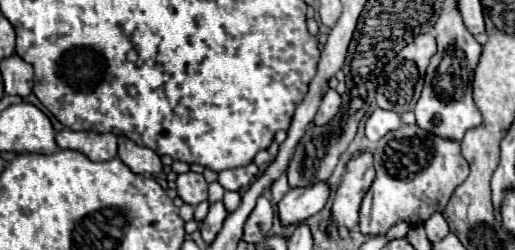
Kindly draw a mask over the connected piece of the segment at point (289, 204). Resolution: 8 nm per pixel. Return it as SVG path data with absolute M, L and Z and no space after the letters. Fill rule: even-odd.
M318 181L310 187L290 187L290 191L278 203L280 219L284 225L306 221L310 215L318 213L330 197L330 183Z

